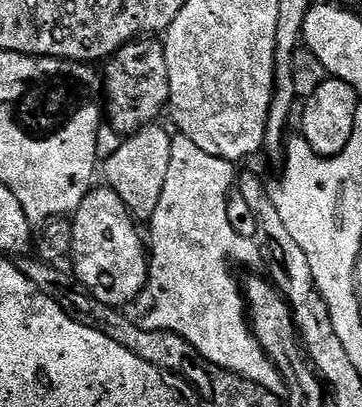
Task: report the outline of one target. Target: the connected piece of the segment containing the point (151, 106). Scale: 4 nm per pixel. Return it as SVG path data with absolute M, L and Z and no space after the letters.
M144 38L127 44L109 57L104 67L104 87L107 92L104 110L107 123L126 138L143 128L151 127L162 110L167 109L169 100L170 82L163 43L154 38Z

